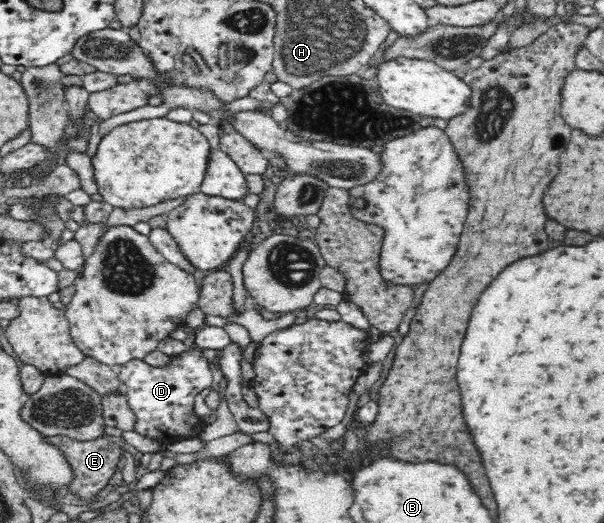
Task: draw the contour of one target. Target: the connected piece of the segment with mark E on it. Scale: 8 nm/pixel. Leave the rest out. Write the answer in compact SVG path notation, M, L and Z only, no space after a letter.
M46 436L46 440L54 444L54 446L58 446L58 448L64 452L66 460L68 460L72 468L74 468L74 481L68 485L68 488L89 502L94 500L94 495L96 495L98 491L108 483L112 475L116 473L117 463L122 457L122 448L104 437L98 437L92 441L78 441L66 436Z

